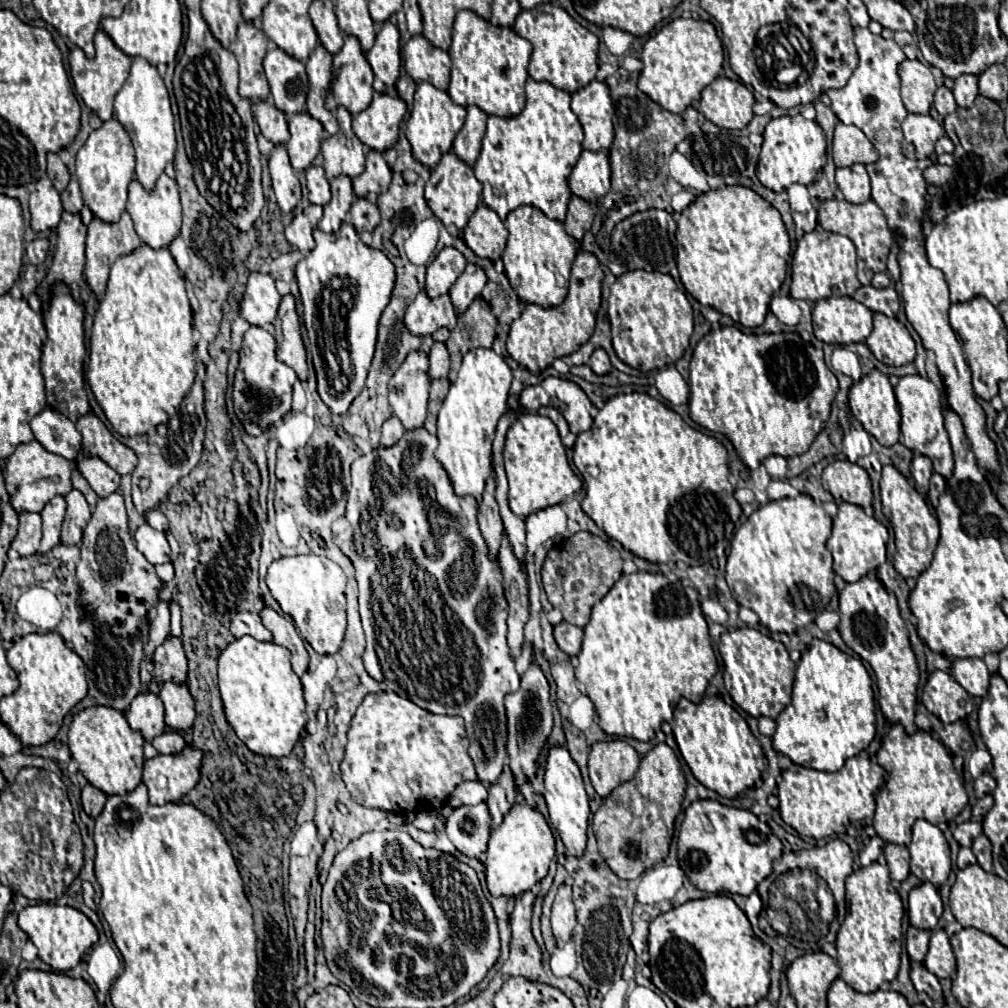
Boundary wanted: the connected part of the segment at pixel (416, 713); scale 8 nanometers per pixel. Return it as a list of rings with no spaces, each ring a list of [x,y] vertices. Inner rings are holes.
[[[379,692],[367,694],[357,708],[349,724],[345,756],[339,768],[351,798],[361,806],[379,808],[395,814],[421,812],[423,806],[427,810],[441,810],[447,804],[445,800],[461,782],[477,780],[475,766],[467,748],[469,740],[461,716],[437,716],[419,708],[411,700],[397,696],[395,692]]]

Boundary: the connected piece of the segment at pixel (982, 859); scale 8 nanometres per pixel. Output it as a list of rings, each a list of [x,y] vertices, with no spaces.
[[[979,834],[975,840],[973,840],[973,846],[971,846],[973,854],[977,856],[977,862],[983,870],[991,872],[993,866],[991,866],[991,842],[985,834]]]

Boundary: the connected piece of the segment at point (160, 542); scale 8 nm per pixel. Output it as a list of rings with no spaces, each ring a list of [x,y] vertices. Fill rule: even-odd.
[[[143,524],[133,534],[137,550],[151,562],[151,564],[165,564],[169,562],[169,544],[165,534],[153,530],[149,524]]]

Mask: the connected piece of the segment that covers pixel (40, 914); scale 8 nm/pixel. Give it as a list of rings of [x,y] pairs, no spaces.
[[[47,902],[31,904],[23,908],[19,912],[19,928],[37,946],[39,958],[59,972],[75,968],[81,962],[81,956],[99,940],[97,928],[83,912],[71,906],[57,906],[57,904],[47,904]]]

